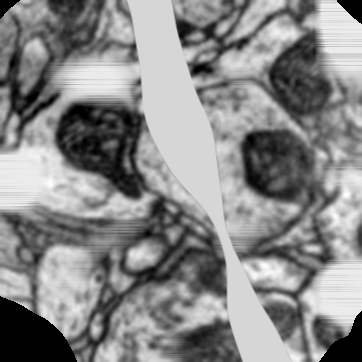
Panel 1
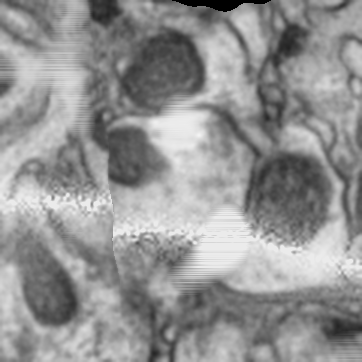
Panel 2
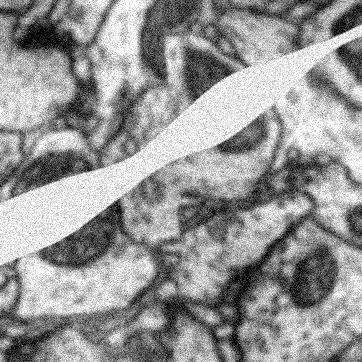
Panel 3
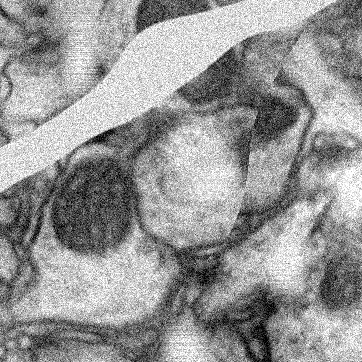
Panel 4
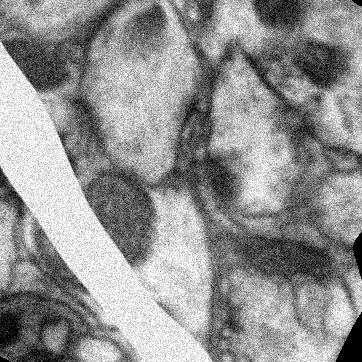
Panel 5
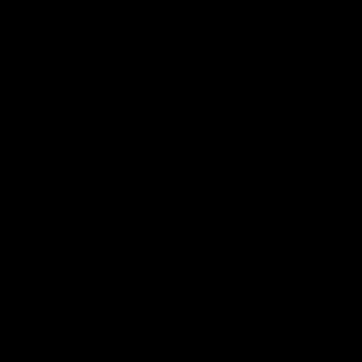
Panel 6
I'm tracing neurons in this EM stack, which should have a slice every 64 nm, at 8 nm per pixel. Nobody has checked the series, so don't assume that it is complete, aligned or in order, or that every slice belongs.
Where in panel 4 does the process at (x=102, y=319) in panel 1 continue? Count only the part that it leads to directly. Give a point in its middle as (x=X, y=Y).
(x=258, y=348)

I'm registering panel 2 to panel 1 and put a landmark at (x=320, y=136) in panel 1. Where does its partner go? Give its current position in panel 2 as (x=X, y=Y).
(x=112, y=106)

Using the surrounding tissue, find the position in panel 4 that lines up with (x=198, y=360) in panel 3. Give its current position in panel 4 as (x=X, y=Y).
(x=228, y=356)

